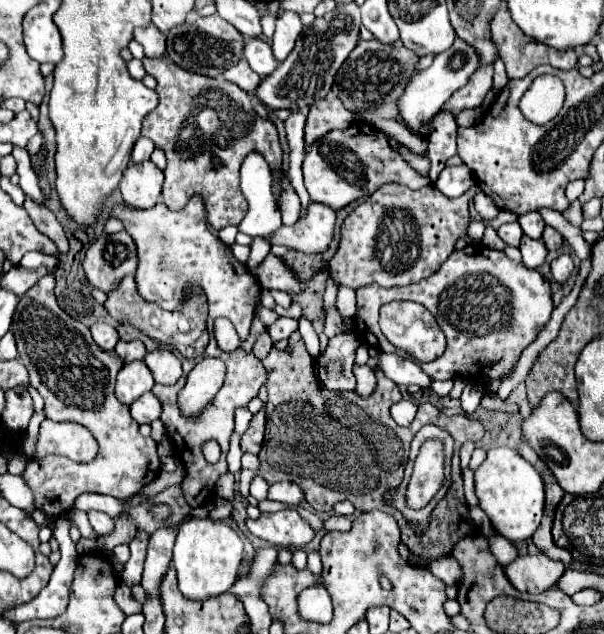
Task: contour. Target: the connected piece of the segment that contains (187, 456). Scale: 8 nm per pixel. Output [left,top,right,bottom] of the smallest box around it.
[152,332,266,508]

